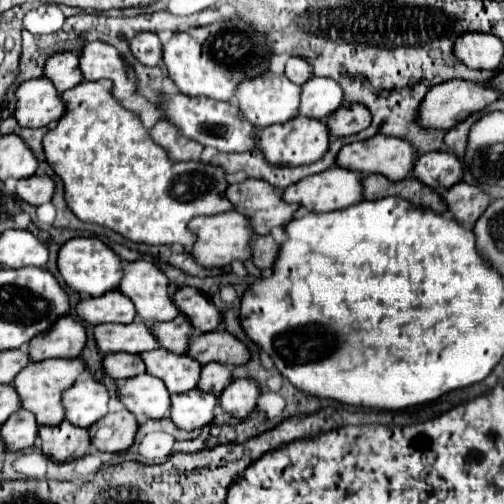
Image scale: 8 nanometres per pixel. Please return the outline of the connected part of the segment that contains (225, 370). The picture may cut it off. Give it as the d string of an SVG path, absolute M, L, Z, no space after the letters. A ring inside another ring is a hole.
M202 365L198 389L204 393L220 395L230 381L232 381L232 369L228 365Z

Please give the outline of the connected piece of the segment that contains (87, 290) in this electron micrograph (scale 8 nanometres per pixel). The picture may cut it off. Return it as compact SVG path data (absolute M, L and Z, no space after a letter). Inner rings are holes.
M74 237L66 241L58 251L58 271L62 279L72 291L82 295L100 297L102 293L116 289L118 281L122 279L122 267L124 261L96 237Z

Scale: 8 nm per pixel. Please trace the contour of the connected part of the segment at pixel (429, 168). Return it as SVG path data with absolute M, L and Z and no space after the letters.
M436 151L420 155L412 167L412 175L432 189L448 189L462 179L462 165L450 151Z

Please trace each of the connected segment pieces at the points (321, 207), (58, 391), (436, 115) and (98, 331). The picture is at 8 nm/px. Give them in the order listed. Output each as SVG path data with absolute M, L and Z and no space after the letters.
M330 167L328 171L310 175L288 189L282 191L282 199L286 203L298 203L300 207L306 207L308 211L338 211L348 205L354 205L362 201L362 177L356 171L346 171L340 167Z
M46 359L40 363L26 365L16 377L14 377L14 389L18 391L20 405L34 413L38 425L58 425L62 423L64 409L62 409L62 389L68 389L74 385L76 377L84 371L84 363L80 359Z
M446 81L442 85L434 85L426 93L426 97L422 99L422 105L418 107L416 123L422 129L446 129L448 131L454 125L458 125L460 121L464 121L468 115L494 103L498 97L500 97L498 91L488 85L478 85L478 83L470 83L470 81Z
M144 323L130 325L96 325L94 327L96 347L102 353L142 353L158 349L158 341L152 337L150 327Z

